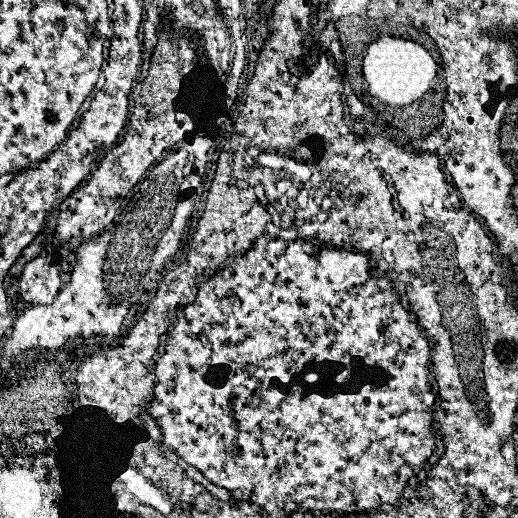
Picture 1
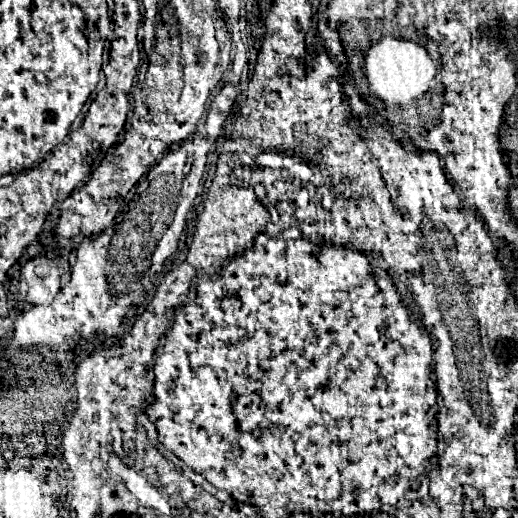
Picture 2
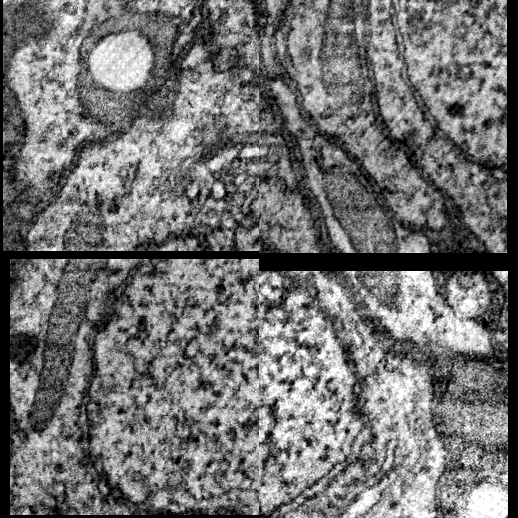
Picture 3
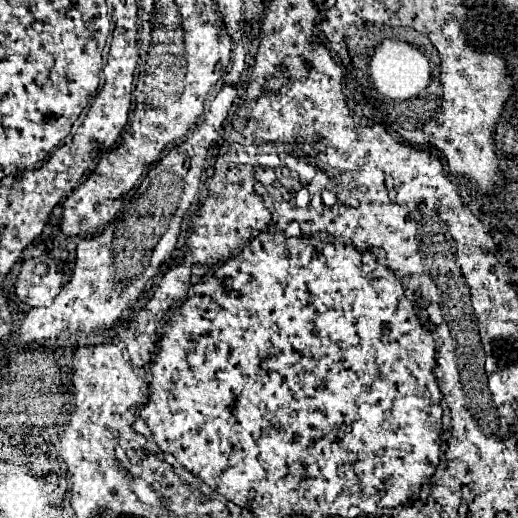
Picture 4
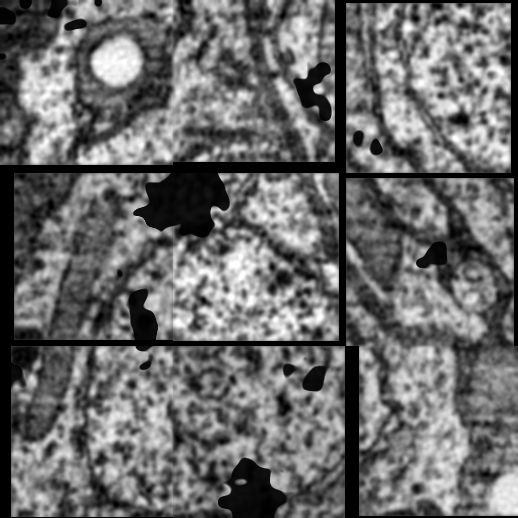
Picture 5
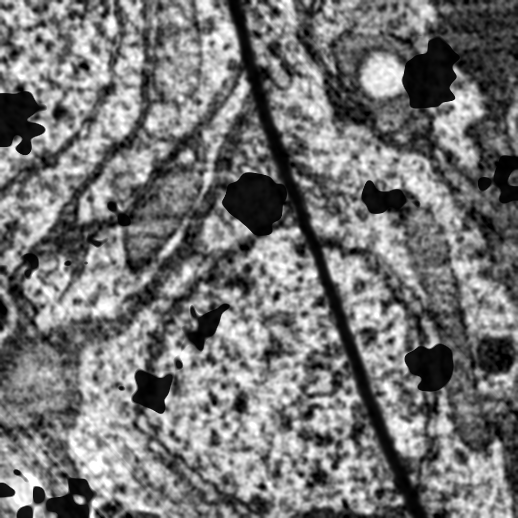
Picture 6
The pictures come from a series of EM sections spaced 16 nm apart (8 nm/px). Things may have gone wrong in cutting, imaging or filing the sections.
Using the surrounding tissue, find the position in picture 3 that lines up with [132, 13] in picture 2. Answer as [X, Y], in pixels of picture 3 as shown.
[374, 6]

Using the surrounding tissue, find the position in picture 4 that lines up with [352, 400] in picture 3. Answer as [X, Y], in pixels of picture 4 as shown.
[155, 388]

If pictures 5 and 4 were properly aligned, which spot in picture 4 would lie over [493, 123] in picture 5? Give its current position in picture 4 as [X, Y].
[17, 121]

